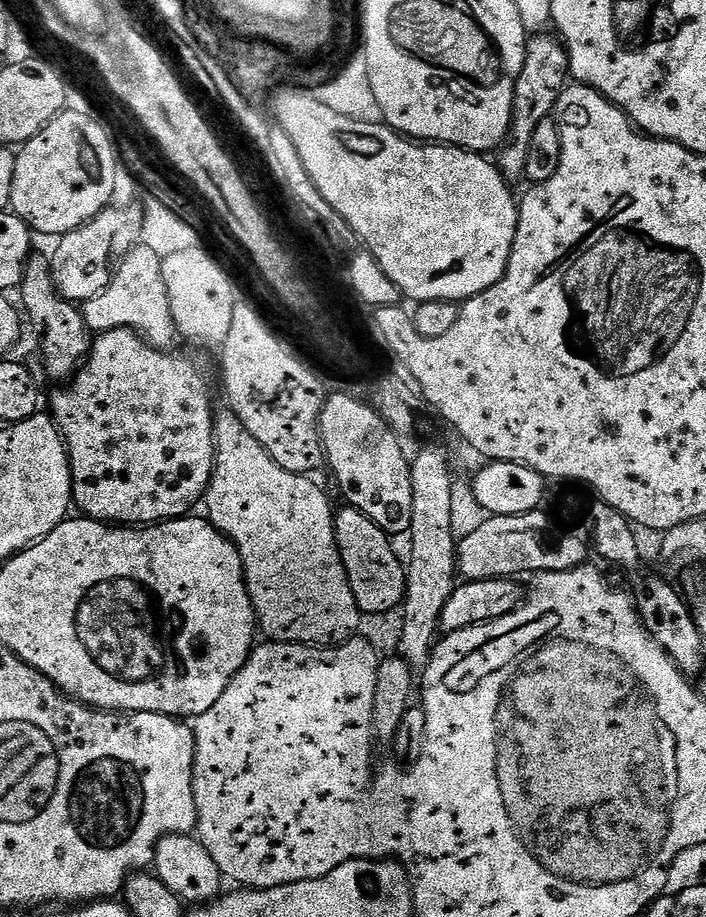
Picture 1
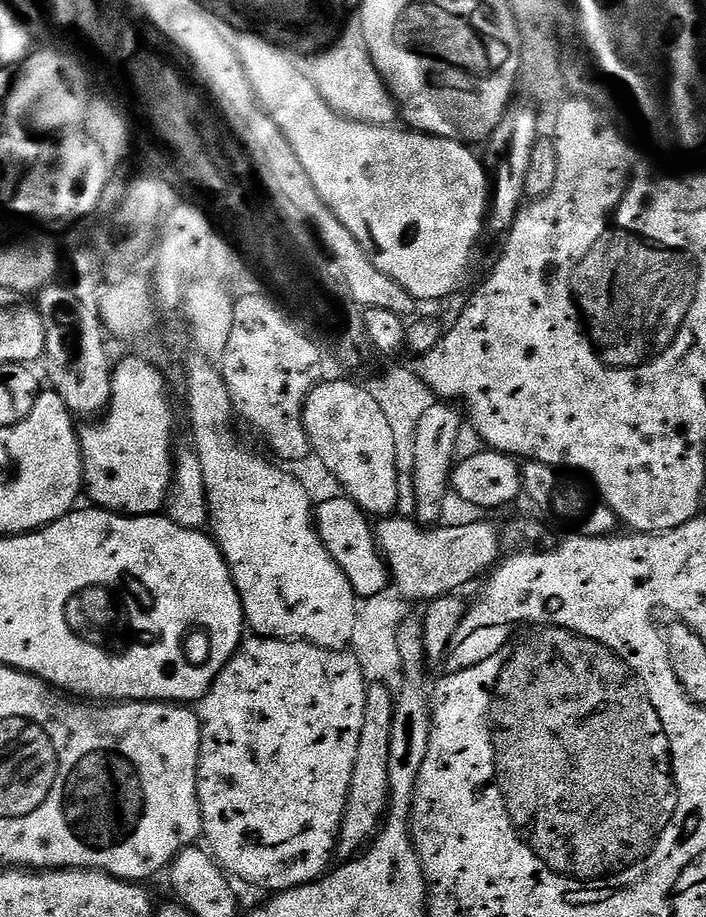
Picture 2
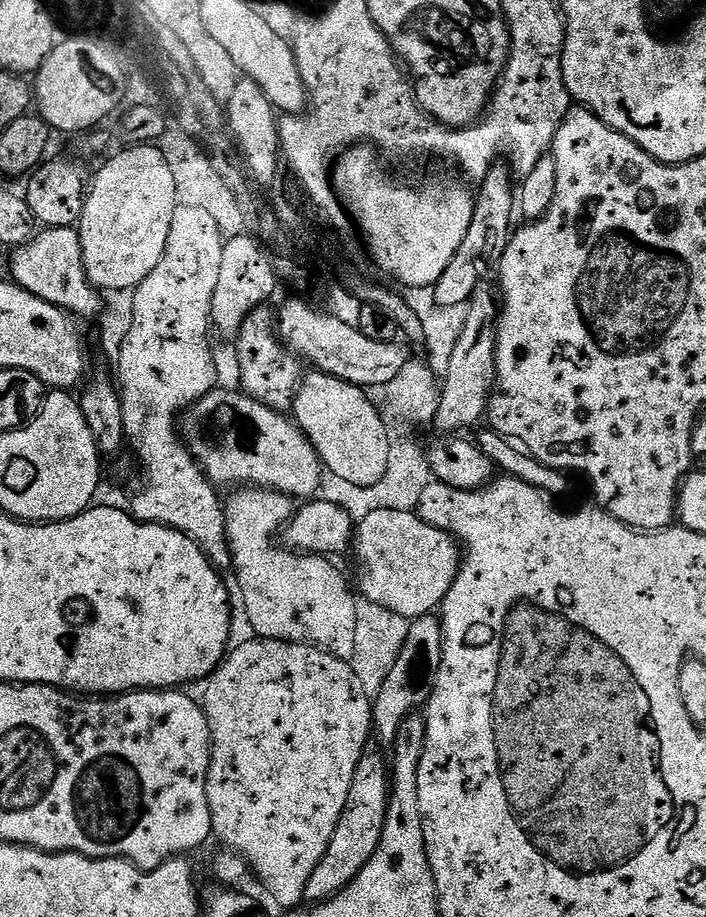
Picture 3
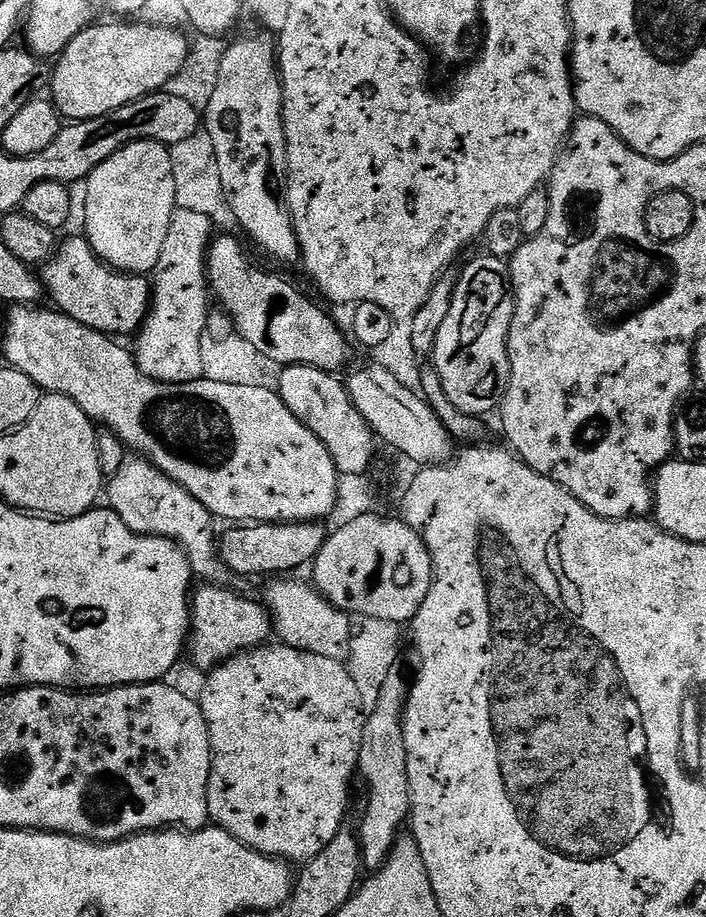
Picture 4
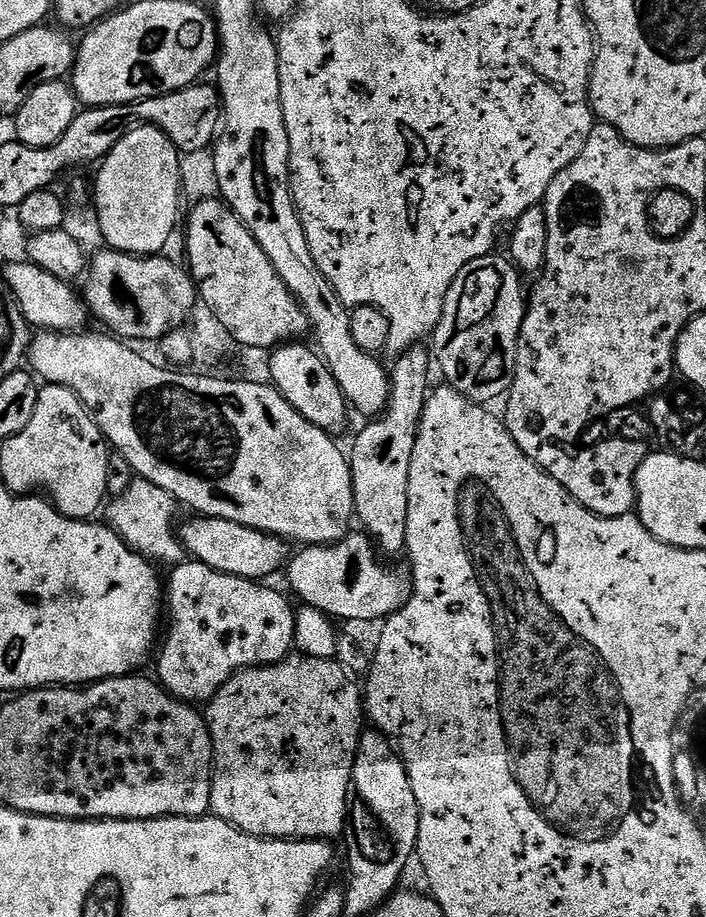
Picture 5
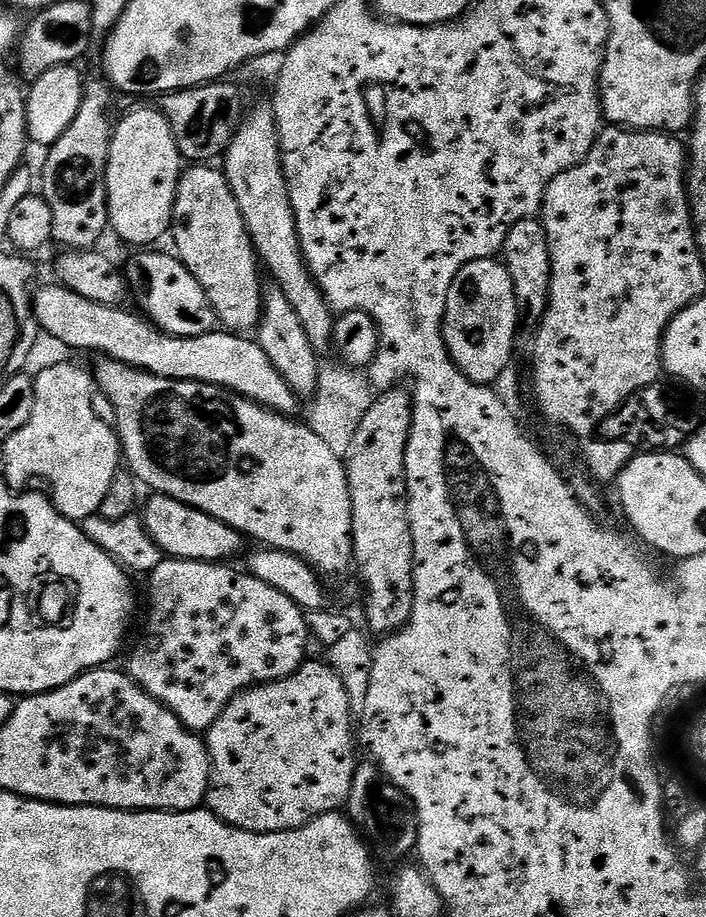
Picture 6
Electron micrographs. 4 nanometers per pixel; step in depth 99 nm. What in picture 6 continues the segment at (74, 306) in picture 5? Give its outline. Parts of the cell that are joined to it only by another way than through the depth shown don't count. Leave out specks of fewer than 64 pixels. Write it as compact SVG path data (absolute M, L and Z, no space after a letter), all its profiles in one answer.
M59 282L48 284L34 296L34 311L41 329L68 348L81 348L84 352L101 352L101 357L141 368L162 378L193 380L227 388L247 400L269 408L271 412L292 414L298 403L294 389L266 358L255 339L227 330L208 332L205 336L171 336L161 332L143 315L127 312L127 307L90 302L74 290Z

